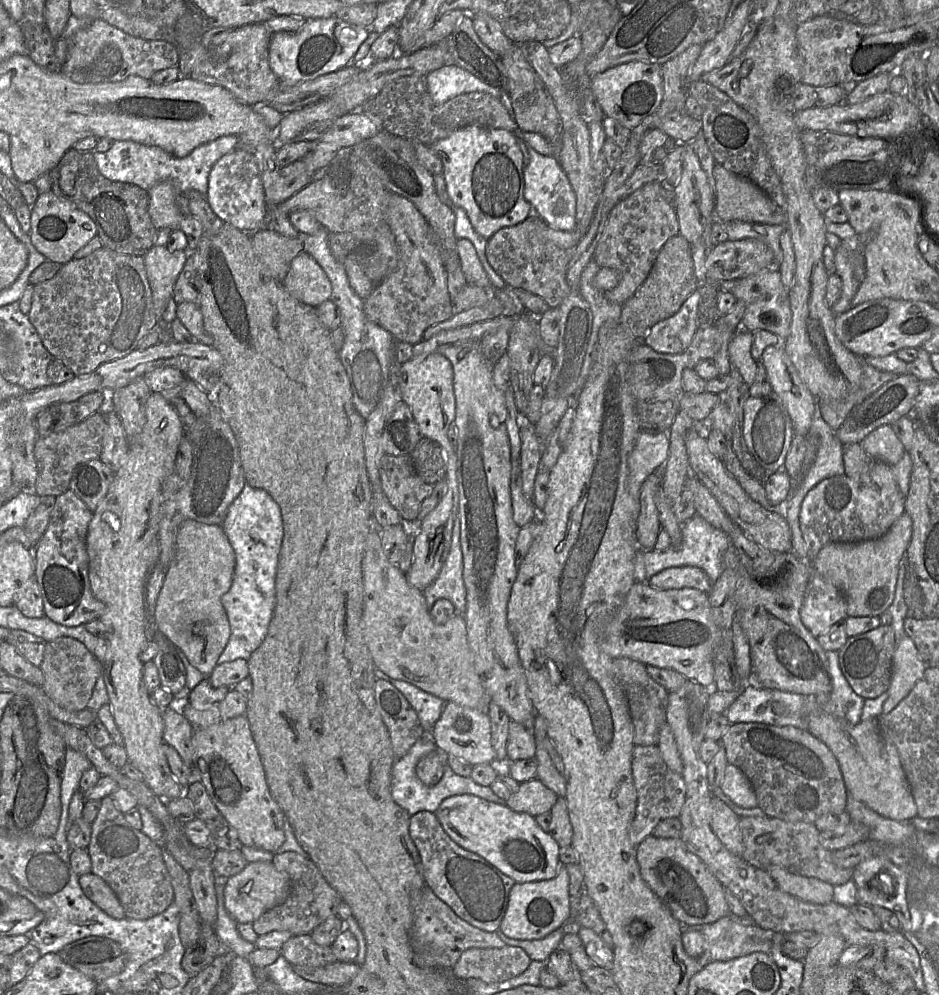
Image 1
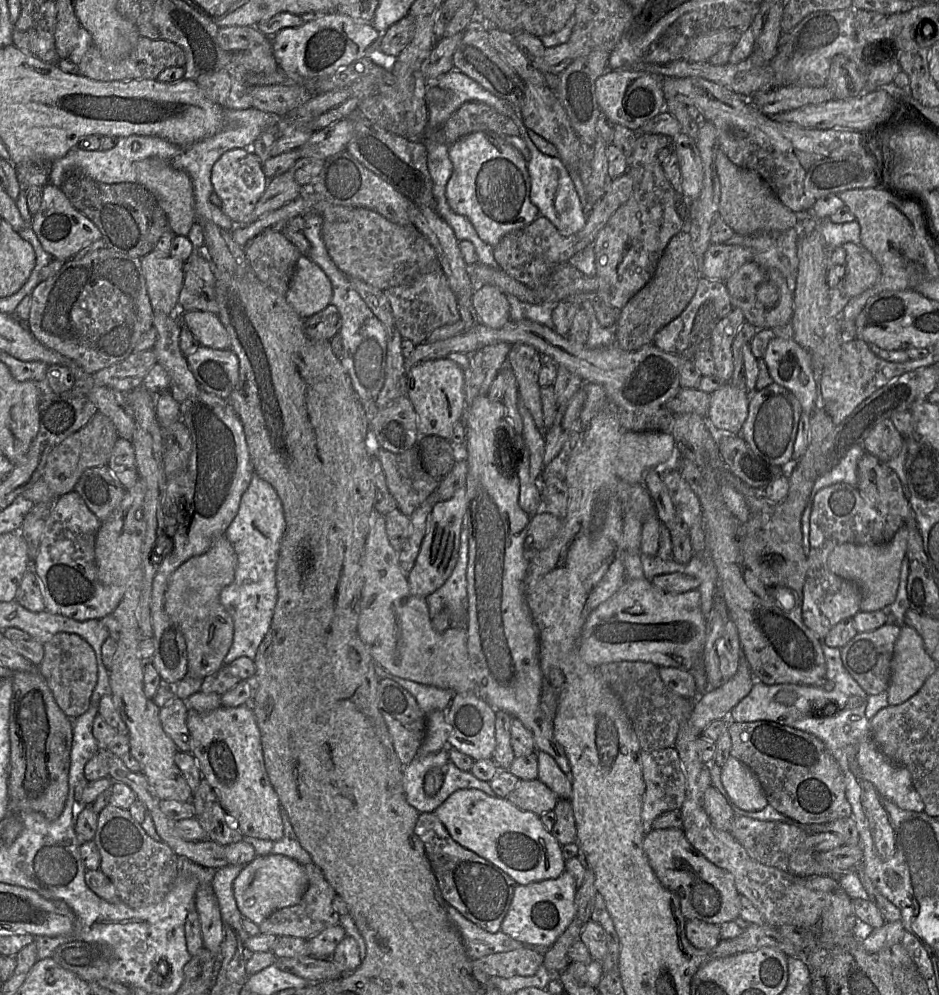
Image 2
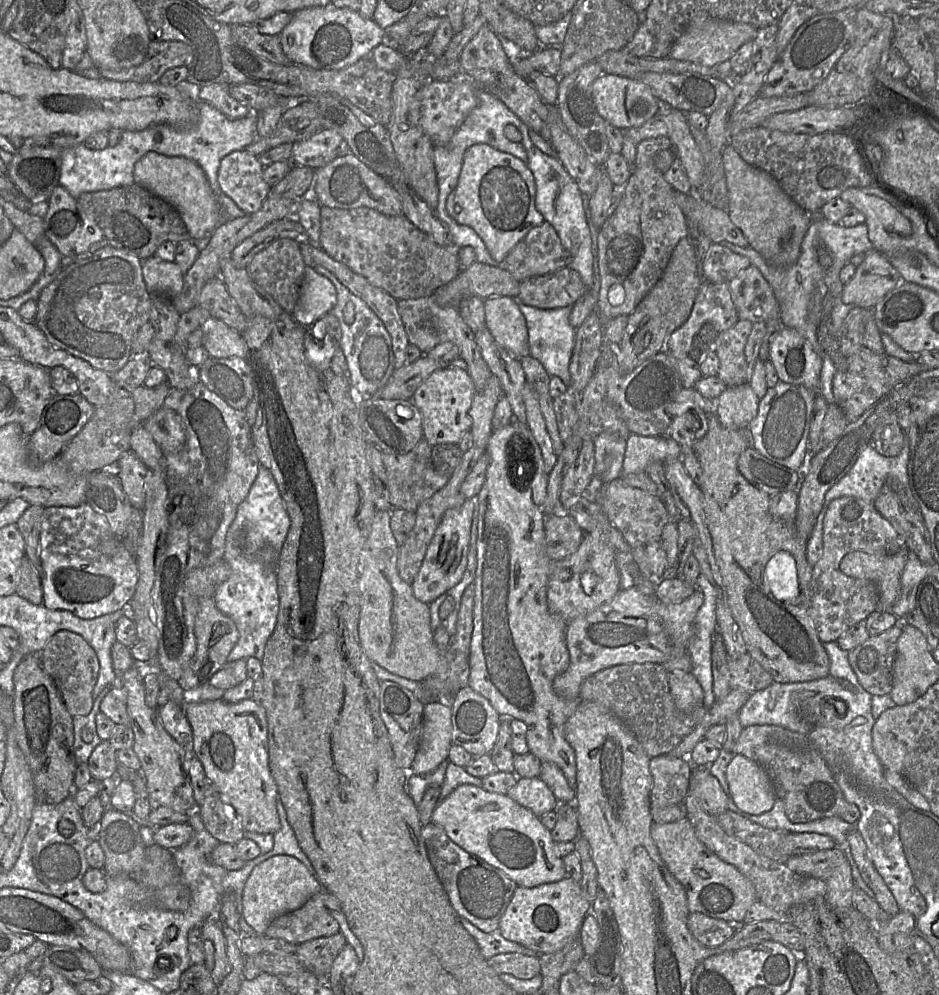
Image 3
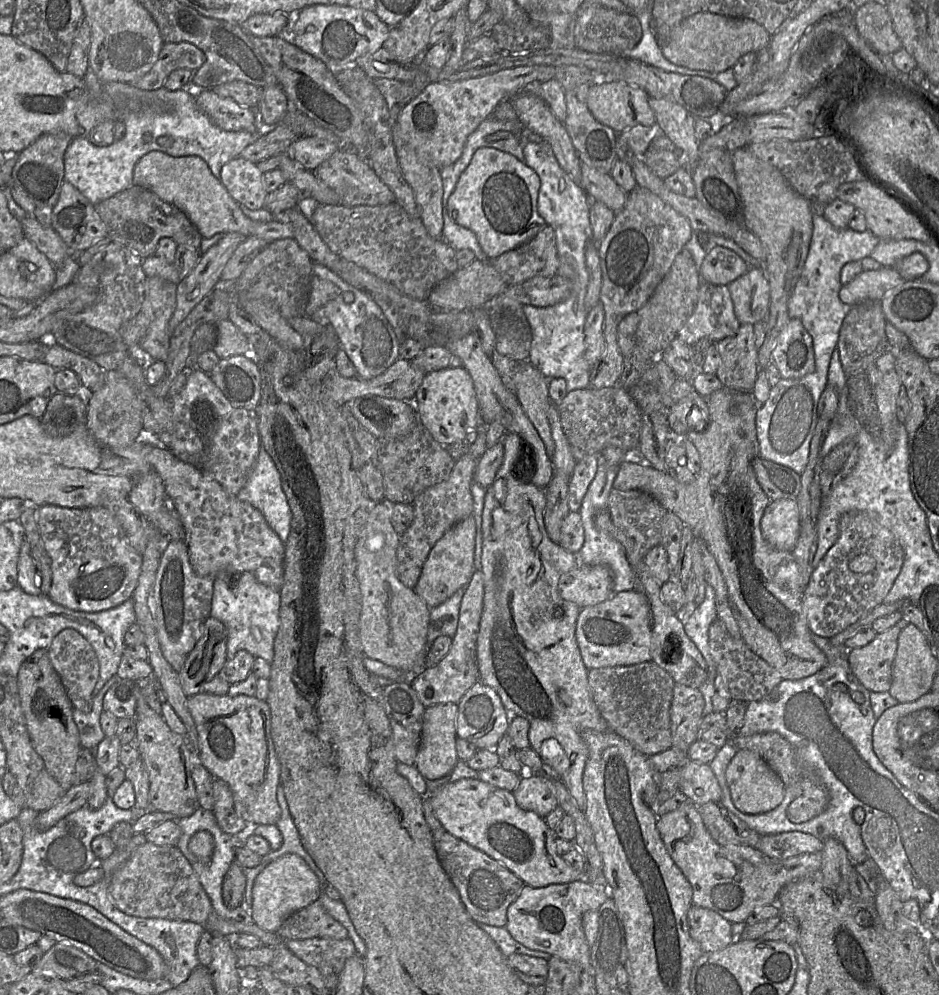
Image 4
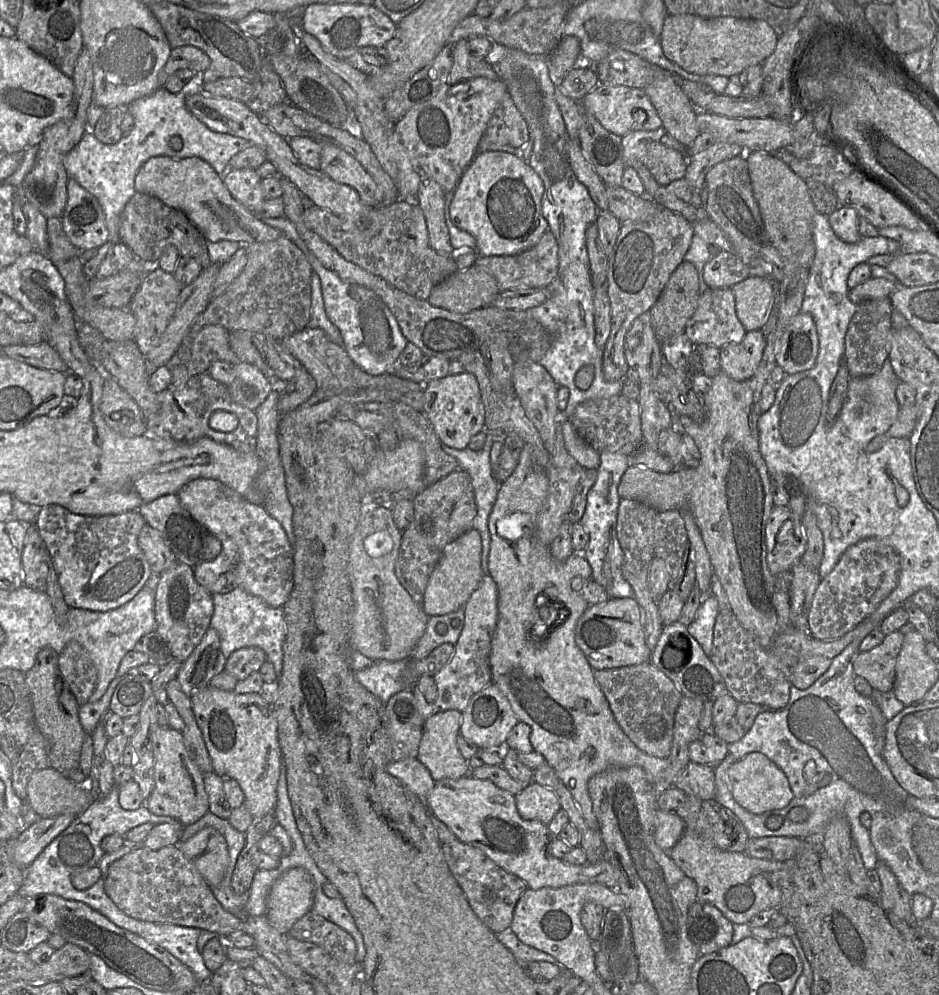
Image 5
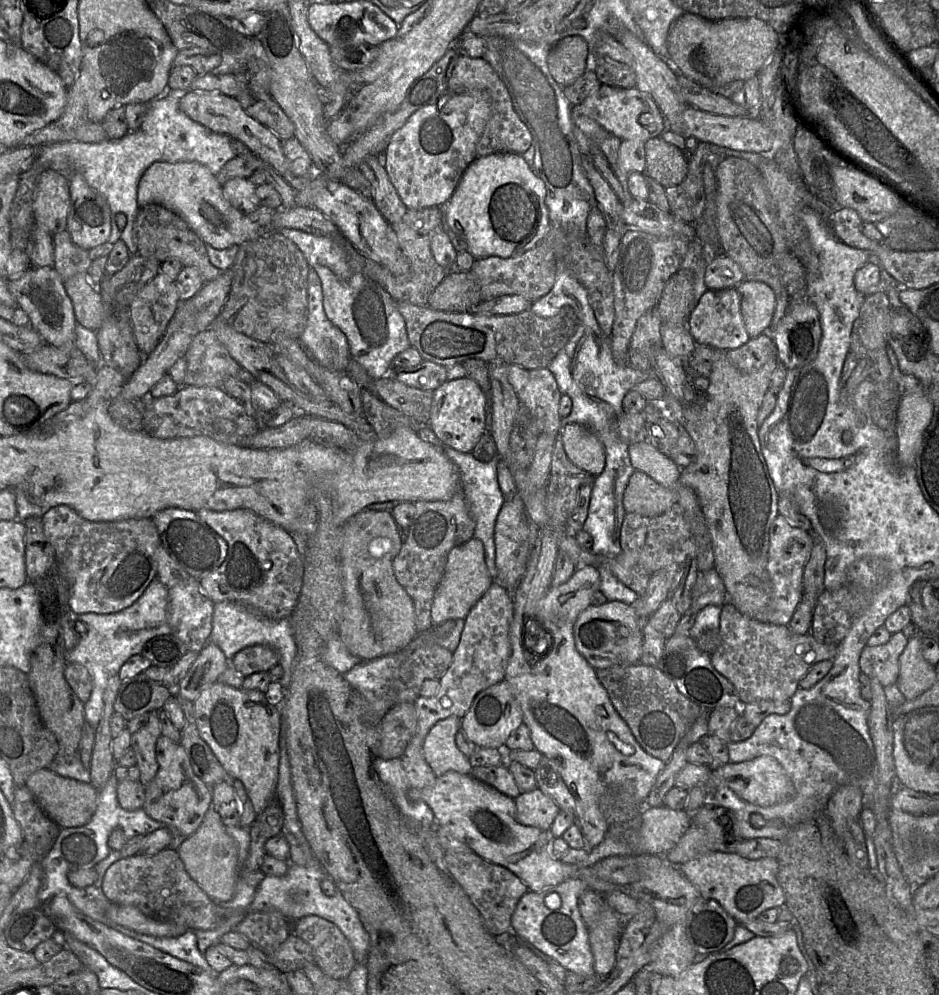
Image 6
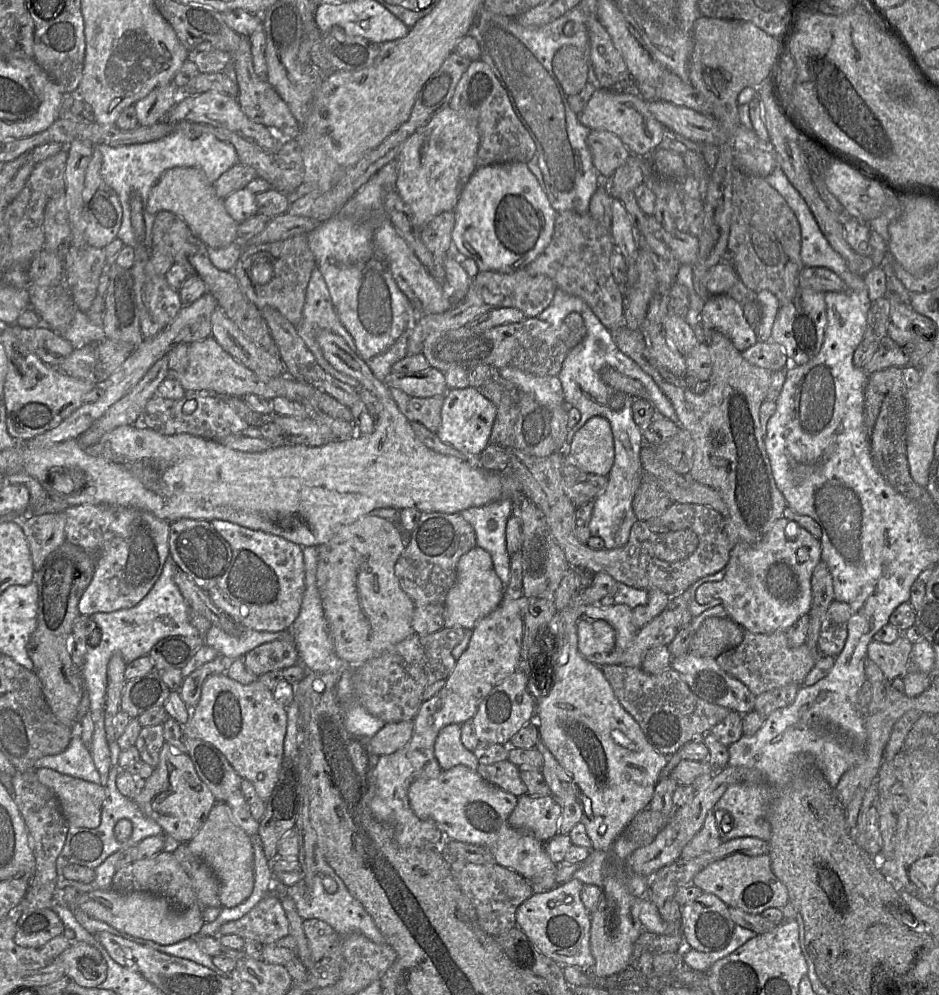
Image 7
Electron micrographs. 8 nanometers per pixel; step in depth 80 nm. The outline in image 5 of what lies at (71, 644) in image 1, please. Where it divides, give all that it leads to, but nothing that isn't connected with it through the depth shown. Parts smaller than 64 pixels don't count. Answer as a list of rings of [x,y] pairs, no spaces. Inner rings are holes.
[[[69,641],[58,657],[59,670],[79,707],[88,703],[98,683],[96,666],[87,650],[77,641]]]

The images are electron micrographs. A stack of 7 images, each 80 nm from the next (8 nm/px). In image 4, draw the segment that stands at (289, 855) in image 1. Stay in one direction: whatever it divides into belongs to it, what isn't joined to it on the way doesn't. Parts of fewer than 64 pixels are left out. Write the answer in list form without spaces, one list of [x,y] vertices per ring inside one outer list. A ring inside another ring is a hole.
[[[319,900],[287,917],[276,934],[283,941],[313,938],[343,940],[349,937],[346,928],[325,911]]]

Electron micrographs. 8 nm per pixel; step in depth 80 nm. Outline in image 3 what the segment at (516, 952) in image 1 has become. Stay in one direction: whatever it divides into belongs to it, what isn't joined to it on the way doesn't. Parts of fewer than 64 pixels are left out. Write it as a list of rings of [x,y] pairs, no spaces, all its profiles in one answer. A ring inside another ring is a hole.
[[[503,953],[488,959],[498,974],[510,974],[520,979],[531,979],[541,974],[539,957],[521,953]]]

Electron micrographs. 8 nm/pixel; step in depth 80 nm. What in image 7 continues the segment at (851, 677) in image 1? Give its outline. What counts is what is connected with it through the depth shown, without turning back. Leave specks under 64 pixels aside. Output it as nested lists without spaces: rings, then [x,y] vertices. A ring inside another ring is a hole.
[[[903,634],[892,643],[871,641],[866,658],[873,661],[891,682],[909,669],[912,647],[913,644]]]

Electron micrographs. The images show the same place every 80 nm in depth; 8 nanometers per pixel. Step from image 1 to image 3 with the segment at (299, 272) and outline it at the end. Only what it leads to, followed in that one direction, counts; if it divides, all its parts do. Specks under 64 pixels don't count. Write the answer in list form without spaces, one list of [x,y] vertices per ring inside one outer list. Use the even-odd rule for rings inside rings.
[[[306,266],[297,305],[291,313],[302,326],[308,326],[335,306],[337,291],[333,283],[318,274],[315,268]]]

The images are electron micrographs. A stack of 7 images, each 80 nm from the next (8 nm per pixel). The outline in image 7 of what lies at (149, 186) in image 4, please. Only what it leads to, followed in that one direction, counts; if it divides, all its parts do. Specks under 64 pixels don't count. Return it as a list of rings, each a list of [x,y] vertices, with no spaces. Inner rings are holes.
[[[175,167],[165,171],[151,189],[145,209],[152,215],[164,210],[179,216],[210,248],[224,248],[237,240],[239,224],[227,213],[224,200],[217,196],[214,185],[198,168]]]

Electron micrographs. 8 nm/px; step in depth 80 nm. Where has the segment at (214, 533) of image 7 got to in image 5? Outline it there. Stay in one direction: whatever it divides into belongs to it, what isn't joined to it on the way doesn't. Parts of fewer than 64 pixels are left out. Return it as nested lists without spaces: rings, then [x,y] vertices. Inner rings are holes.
[[[168,494],[143,504],[137,510],[145,521],[158,530],[177,561],[191,567],[216,558],[222,550],[220,540],[208,532],[179,502],[176,495]]]

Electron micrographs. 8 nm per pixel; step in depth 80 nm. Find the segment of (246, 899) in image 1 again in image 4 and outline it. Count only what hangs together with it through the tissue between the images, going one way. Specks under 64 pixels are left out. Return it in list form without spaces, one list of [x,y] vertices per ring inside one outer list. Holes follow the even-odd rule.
[[[281,856],[267,865],[255,879],[251,911],[253,922],[264,931],[276,933],[287,917],[318,900],[320,894],[316,875],[300,856]]]

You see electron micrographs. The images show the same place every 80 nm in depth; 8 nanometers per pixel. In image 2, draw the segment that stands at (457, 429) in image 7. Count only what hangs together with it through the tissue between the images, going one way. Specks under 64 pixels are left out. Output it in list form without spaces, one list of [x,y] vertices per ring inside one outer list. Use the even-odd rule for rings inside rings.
[[[449,358],[426,361],[408,372],[405,396],[411,401],[416,411],[420,437],[440,436],[458,451],[452,442],[452,435],[454,425],[461,422],[466,409],[465,391],[466,374],[456,362]]]

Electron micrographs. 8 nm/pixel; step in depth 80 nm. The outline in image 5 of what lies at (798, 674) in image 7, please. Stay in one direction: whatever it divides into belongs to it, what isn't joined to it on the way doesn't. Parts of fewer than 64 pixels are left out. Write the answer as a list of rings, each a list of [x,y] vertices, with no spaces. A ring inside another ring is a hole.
[[[732,610],[719,611],[713,628],[713,649],[711,661],[719,671],[728,693],[738,703],[754,703],[770,710],[782,709],[789,701],[792,668],[799,662],[812,657],[823,656],[833,659],[855,637],[864,638],[874,630],[876,623],[864,618],[852,630],[834,640],[823,641],[814,638],[805,629],[789,627],[780,632],[771,646],[764,648],[737,620]]]

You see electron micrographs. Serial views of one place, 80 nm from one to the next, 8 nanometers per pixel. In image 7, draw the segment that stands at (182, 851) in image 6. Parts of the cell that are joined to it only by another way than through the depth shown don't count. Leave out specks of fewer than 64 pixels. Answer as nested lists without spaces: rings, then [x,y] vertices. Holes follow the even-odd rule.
[[[217,802],[199,832],[187,843],[193,854],[205,861],[220,883],[220,901],[223,907],[232,908],[244,902],[254,888],[254,839],[235,821],[231,808]]]

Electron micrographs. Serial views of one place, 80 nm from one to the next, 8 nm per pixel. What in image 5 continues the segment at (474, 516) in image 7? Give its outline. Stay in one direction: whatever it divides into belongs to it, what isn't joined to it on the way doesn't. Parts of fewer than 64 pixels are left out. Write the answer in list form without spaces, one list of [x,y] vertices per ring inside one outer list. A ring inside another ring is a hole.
[[[488,432],[486,442],[480,451],[472,451],[469,447],[459,450],[443,446],[444,451],[457,460],[458,468],[464,470],[470,477],[477,508],[473,527],[481,536],[481,569],[486,575],[490,575],[488,561],[491,538],[488,520],[500,485],[493,476],[490,452],[494,440],[502,437],[503,435],[494,435]]]

